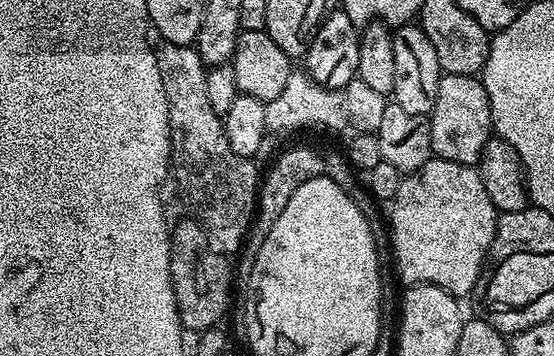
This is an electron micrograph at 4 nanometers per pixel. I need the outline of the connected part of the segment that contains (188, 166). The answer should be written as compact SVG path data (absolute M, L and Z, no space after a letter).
M162 40L155 45L153 52L166 92L192 92L186 100L188 110L180 106L180 112L174 114L174 104L168 104L172 135L171 175L174 180L176 176L176 184L185 202L192 207L191 215L210 242L210 250L219 256L232 258L235 252L241 251L252 226L252 217L256 214L256 197L262 179L261 173L256 173L257 161L230 150L222 116L214 112L207 97L206 65L197 49Z

